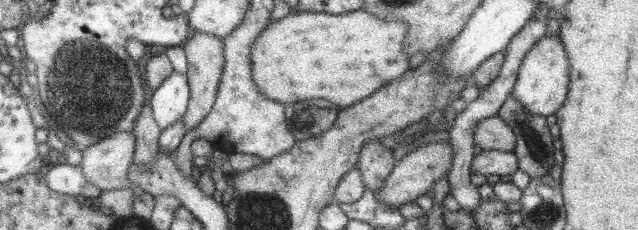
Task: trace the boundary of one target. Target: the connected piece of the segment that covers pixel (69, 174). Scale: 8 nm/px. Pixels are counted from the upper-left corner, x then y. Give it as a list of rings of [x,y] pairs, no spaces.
[[[47,165],[44,169],[46,185],[55,192],[66,195],[82,195],[84,198],[98,197],[101,192],[85,180],[79,165]]]

